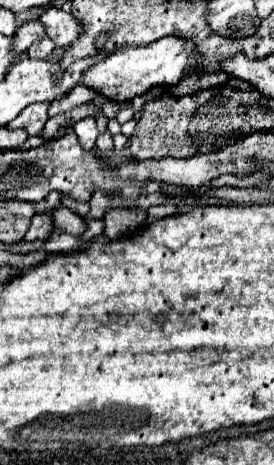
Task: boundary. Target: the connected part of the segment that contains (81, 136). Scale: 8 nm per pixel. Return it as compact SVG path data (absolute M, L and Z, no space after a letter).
M92 116L76 122L74 132L76 132L76 136L78 136L78 140L80 140L80 146L82 146L84 150L94 150L96 138L98 138L98 130L96 130L96 120L94 120Z

